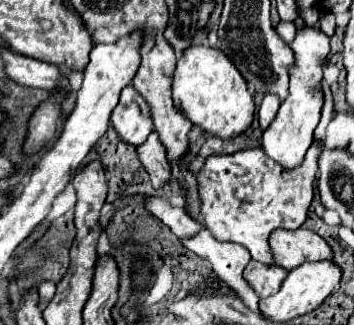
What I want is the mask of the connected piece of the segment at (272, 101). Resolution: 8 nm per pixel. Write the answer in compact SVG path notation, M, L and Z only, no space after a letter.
M266 93L264 95L264 101L260 105L260 111L258 111L258 119L260 119L260 127L262 129L266 129L272 123L272 119L276 117L278 107L280 107L280 97Z

